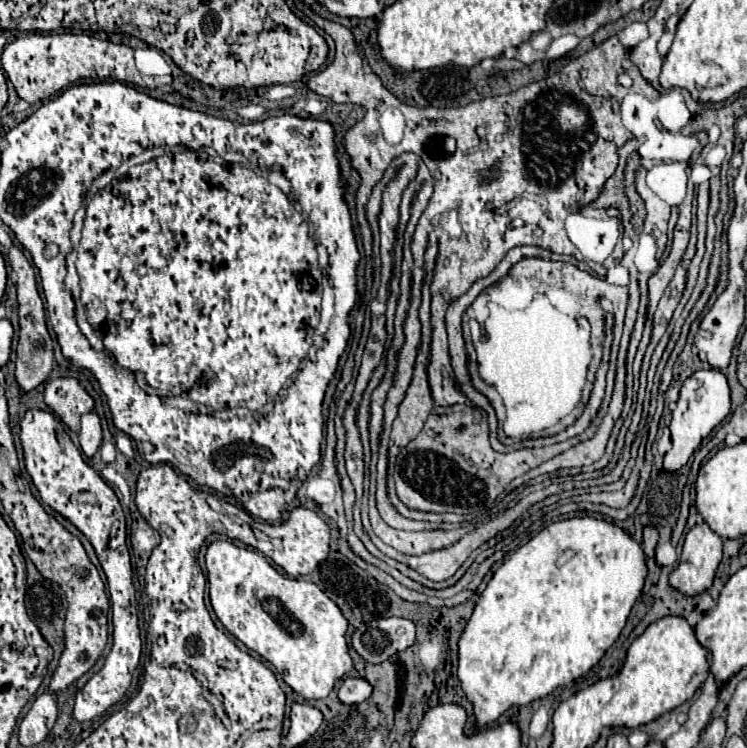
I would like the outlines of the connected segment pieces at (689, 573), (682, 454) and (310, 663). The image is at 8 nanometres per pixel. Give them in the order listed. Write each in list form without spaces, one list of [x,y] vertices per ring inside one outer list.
[[[707,523],[691,527],[685,535],[679,567],[671,573],[669,583],[685,595],[697,595],[711,587],[715,571],[723,557],[723,541]]]
[[[701,369],[693,377],[697,379],[699,387],[693,389],[693,385],[685,381],[677,399],[677,407],[673,409],[673,421],[669,425],[673,447],[669,453],[665,453],[665,463],[663,463],[667,471],[679,471],[689,461],[693,451],[701,445],[701,441],[729,415],[731,409],[729,385],[719,369]]]
[[[213,541],[205,555],[207,563],[207,581],[209,581],[209,599],[217,619],[223,627],[237,637],[247,649],[255,651],[263,659],[267,659],[283,677],[283,681],[299,693],[305,701],[315,701],[327,697],[335,683],[343,679],[343,675],[353,667],[347,647],[347,621],[341,615],[339,607],[315,585],[303,579],[291,579],[277,569],[273,569],[265,555],[247,549],[243,545],[235,545],[233,541]]]

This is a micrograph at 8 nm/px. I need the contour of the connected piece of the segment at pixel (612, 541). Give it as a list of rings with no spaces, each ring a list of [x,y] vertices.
[[[591,517],[551,523],[507,557],[479,595],[457,643],[457,679],[473,705],[475,727],[497,721],[511,707],[547,697],[553,689],[583,677],[595,667],[621,635],[631,607],[641,595],[645,575],[647,567],[641,545],[621,527]]]

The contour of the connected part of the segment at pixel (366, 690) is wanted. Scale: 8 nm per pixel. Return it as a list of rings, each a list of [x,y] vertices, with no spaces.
[[[345,679],[339,687],[339,701],[345,705],[357,705],[371,695],[373,687],[365,679]]]

